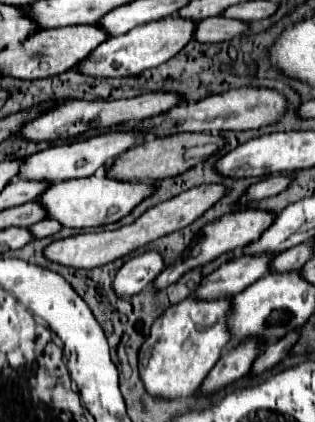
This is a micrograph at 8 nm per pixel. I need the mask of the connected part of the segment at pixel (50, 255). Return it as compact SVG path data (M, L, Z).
M203 184L203 186L191 188L191 190L181 192L179 196L175 196L167 202L161 202L161 204L149 208L143 216L139 216L129 226L121 226L113 232L101 230L101 232L75 234L75 236L63 238L63 240L55 240L43 250L43 256L51 262L57 262L57 264L69 266L69 268L97 268L97 266L109 264L113 260L127 256L129 252L133 252L137 248L143 248L145 244L149 244L149 242L153 242L165 234L171 234L175 230L189 226L193 220L197 220L201 214L205 214L223 194L225 194L225 188L219 184Z

